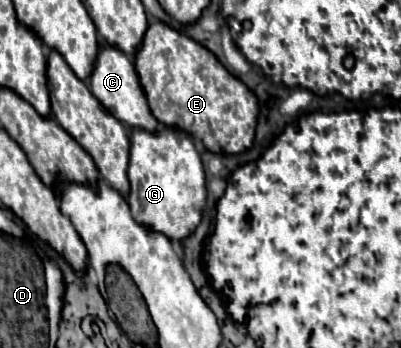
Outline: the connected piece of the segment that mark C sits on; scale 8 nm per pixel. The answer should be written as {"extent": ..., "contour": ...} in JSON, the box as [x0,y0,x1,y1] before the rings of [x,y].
{"extent":[88,44,158,130],"contour":[[[110,44],[100,46],[100,52],[94,62],[94,70],[88,78],[88,84],[90,84],[92,94],[102,102],[102,106],[110,114],[114,114],[114,118],[118,118],[120,122],[128,124],[130,128],[138,126],[142,130],[156,130],[158,128],[158,120],[152,116],[148,102],[146,102],[146,96],[144,96],[144,90],[138,82],[134,62],[116,46],[110,46]]]}

